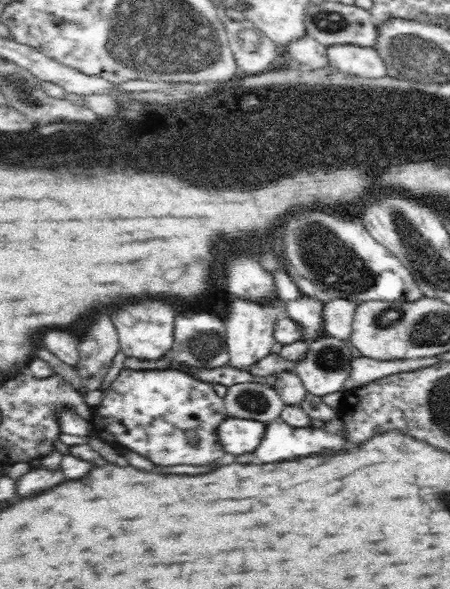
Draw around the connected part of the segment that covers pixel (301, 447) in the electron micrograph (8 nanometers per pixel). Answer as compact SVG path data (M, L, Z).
M337 416L322 428L294 429L294 426L288 425L284 420L276 421L265 425L262 441L256 447L254 455L262 463L276 463L294 457L306 457L306 453L314 453L314 449L342 449L344 441L338 437L338 429L342 429L342 425Z

